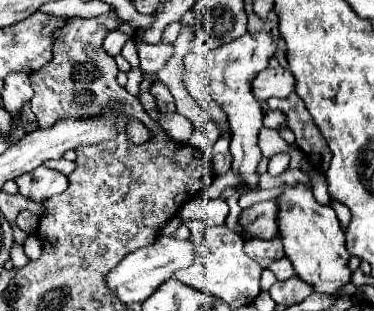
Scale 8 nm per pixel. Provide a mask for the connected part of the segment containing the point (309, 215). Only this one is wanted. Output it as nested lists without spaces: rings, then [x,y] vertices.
[[[282,185],[282,193],[276,197],[278,215],[278,235],[284,243],[286,257],[292,261],[294,271],[300,279],[310,283],[316,293],[336,295],[338,289],[350,281],[348,269],[348,251],[344,247],[344,233],[340,229],[340,221],[330,205],[320,205],[312,191],[302,185]]]

